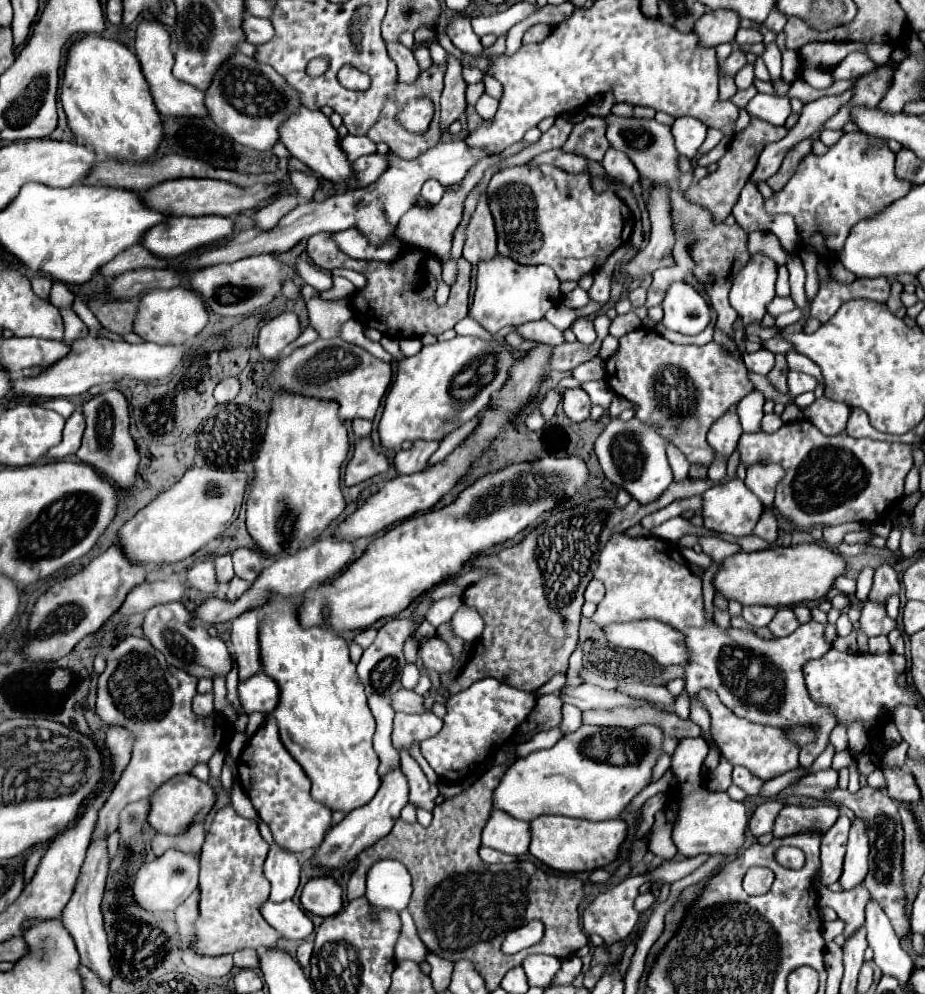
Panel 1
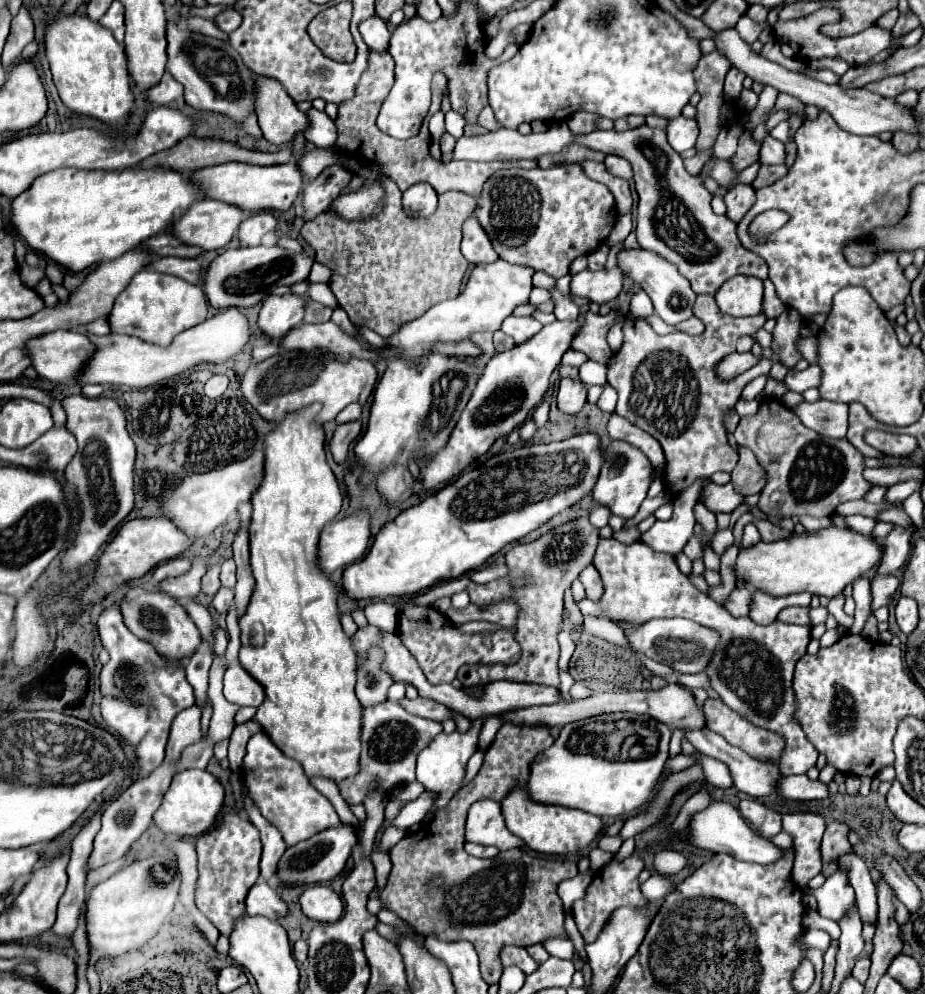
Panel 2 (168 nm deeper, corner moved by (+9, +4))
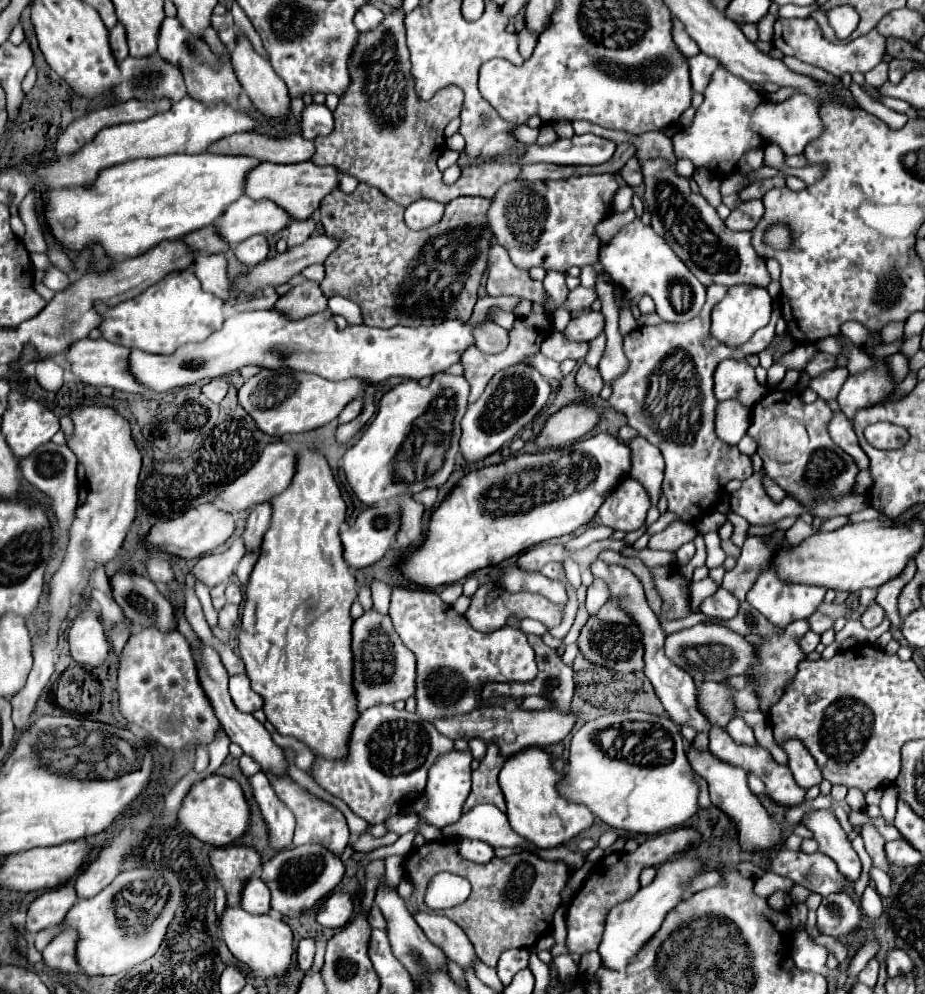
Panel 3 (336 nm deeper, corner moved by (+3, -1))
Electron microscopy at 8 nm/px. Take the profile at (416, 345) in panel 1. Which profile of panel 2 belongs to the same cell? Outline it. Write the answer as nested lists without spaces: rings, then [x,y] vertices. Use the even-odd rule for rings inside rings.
[[[356,326],[356,328],[358,328],[358,332],[366,338],[366,342],[368,342],[368,344],[375,347],[382,347],[386,344],[386,338],[372,332],[372,330],[368,330],[368,328],[364,328],[364,326]]]

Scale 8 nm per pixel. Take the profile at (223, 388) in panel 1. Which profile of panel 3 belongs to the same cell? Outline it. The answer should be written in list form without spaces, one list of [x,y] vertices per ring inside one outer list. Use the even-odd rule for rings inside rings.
[[[218,377],[218,379],[212,379],[212,381],[204,383],[200,389],[202,389],[202,393],[204,393],[210,401],[220,403],[220,401],[224,399],[224,395],[228,393],[228,383],[226,383],[226,379]]]

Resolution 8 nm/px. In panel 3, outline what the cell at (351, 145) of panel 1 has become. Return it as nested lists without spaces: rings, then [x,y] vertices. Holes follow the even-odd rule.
[[[310,103],[302,111],[302,137],[316,139],[334,129],[332,111],[324,103]]]

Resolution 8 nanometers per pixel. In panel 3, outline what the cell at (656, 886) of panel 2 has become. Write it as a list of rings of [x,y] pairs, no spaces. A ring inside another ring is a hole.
[[[706,871],[706,873],[698,875],[698,879],[694,883],[690,883],[690,893],[696,893],[696,891],[702,891],[706,887],[720,885],[720,883],[722,883],[722,877],[718,871]]]

